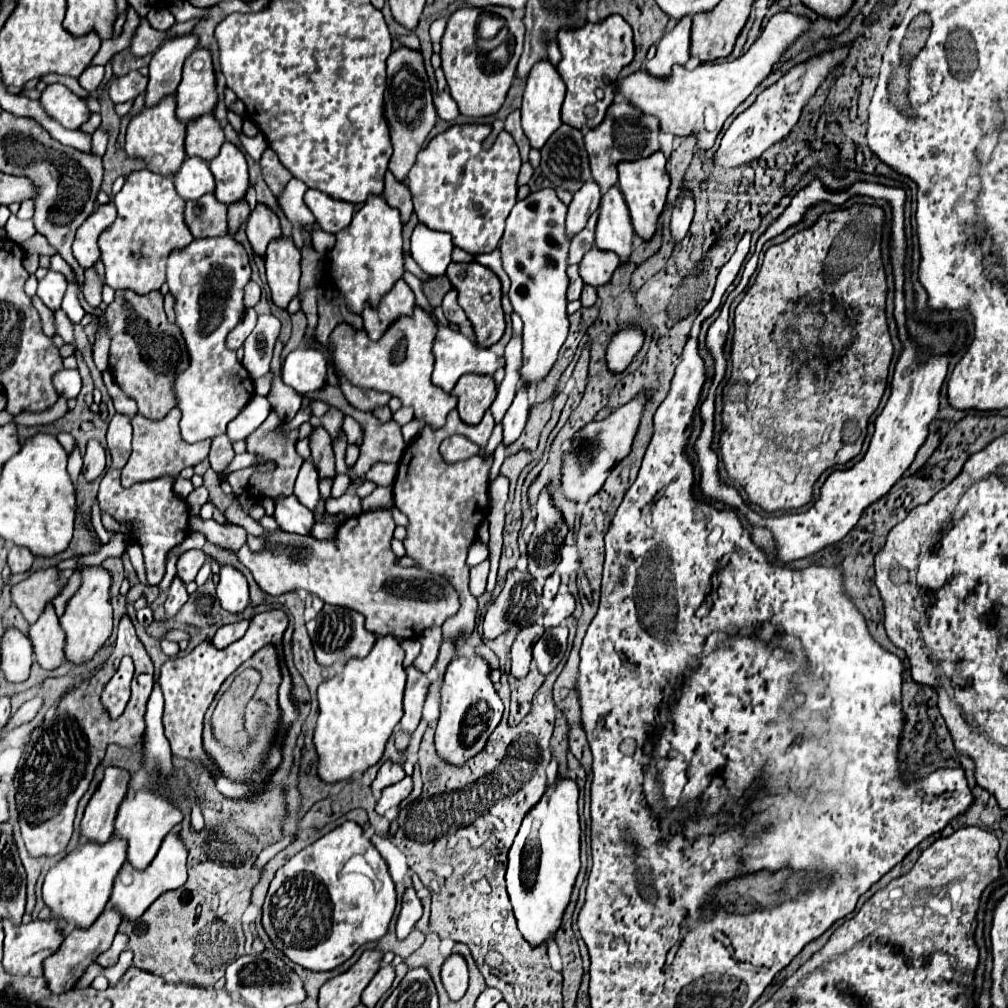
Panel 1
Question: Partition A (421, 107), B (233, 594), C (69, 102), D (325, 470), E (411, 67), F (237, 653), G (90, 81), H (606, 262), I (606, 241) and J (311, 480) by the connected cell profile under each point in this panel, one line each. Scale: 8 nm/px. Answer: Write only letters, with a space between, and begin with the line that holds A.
A E
B
C
D
F
G
H
I
J

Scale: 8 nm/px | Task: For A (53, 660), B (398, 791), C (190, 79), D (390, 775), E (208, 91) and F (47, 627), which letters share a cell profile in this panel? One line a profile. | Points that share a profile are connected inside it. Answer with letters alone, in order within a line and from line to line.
A F
B
C E
D

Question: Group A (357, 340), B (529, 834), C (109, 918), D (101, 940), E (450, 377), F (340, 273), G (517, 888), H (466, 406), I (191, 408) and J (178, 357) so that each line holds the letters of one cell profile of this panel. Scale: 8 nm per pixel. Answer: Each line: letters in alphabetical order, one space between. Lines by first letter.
A
B G
C D
E
F
H
I
J

